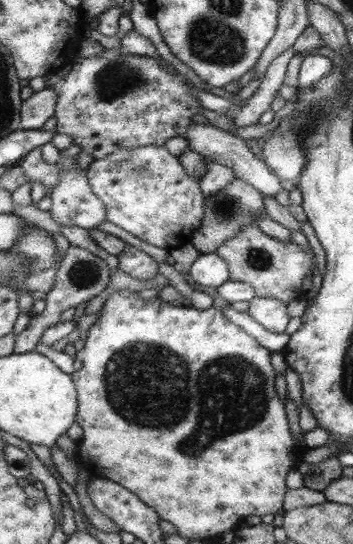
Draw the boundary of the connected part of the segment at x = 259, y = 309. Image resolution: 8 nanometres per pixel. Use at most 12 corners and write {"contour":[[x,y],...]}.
{"contour":[[256,296],[247,313],[266,330],[284,333],[283,301]]}

